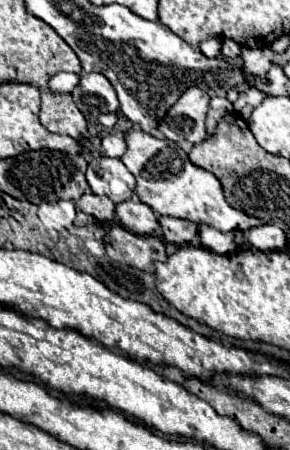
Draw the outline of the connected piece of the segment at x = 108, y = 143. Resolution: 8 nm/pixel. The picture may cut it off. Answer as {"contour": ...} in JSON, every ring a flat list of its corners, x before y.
{"contour":[[114,134,102,138,102,148,104,148,106,156,110,156,110,158,122,158,126,154,126,142,124,142,124,138,114,136]]}

